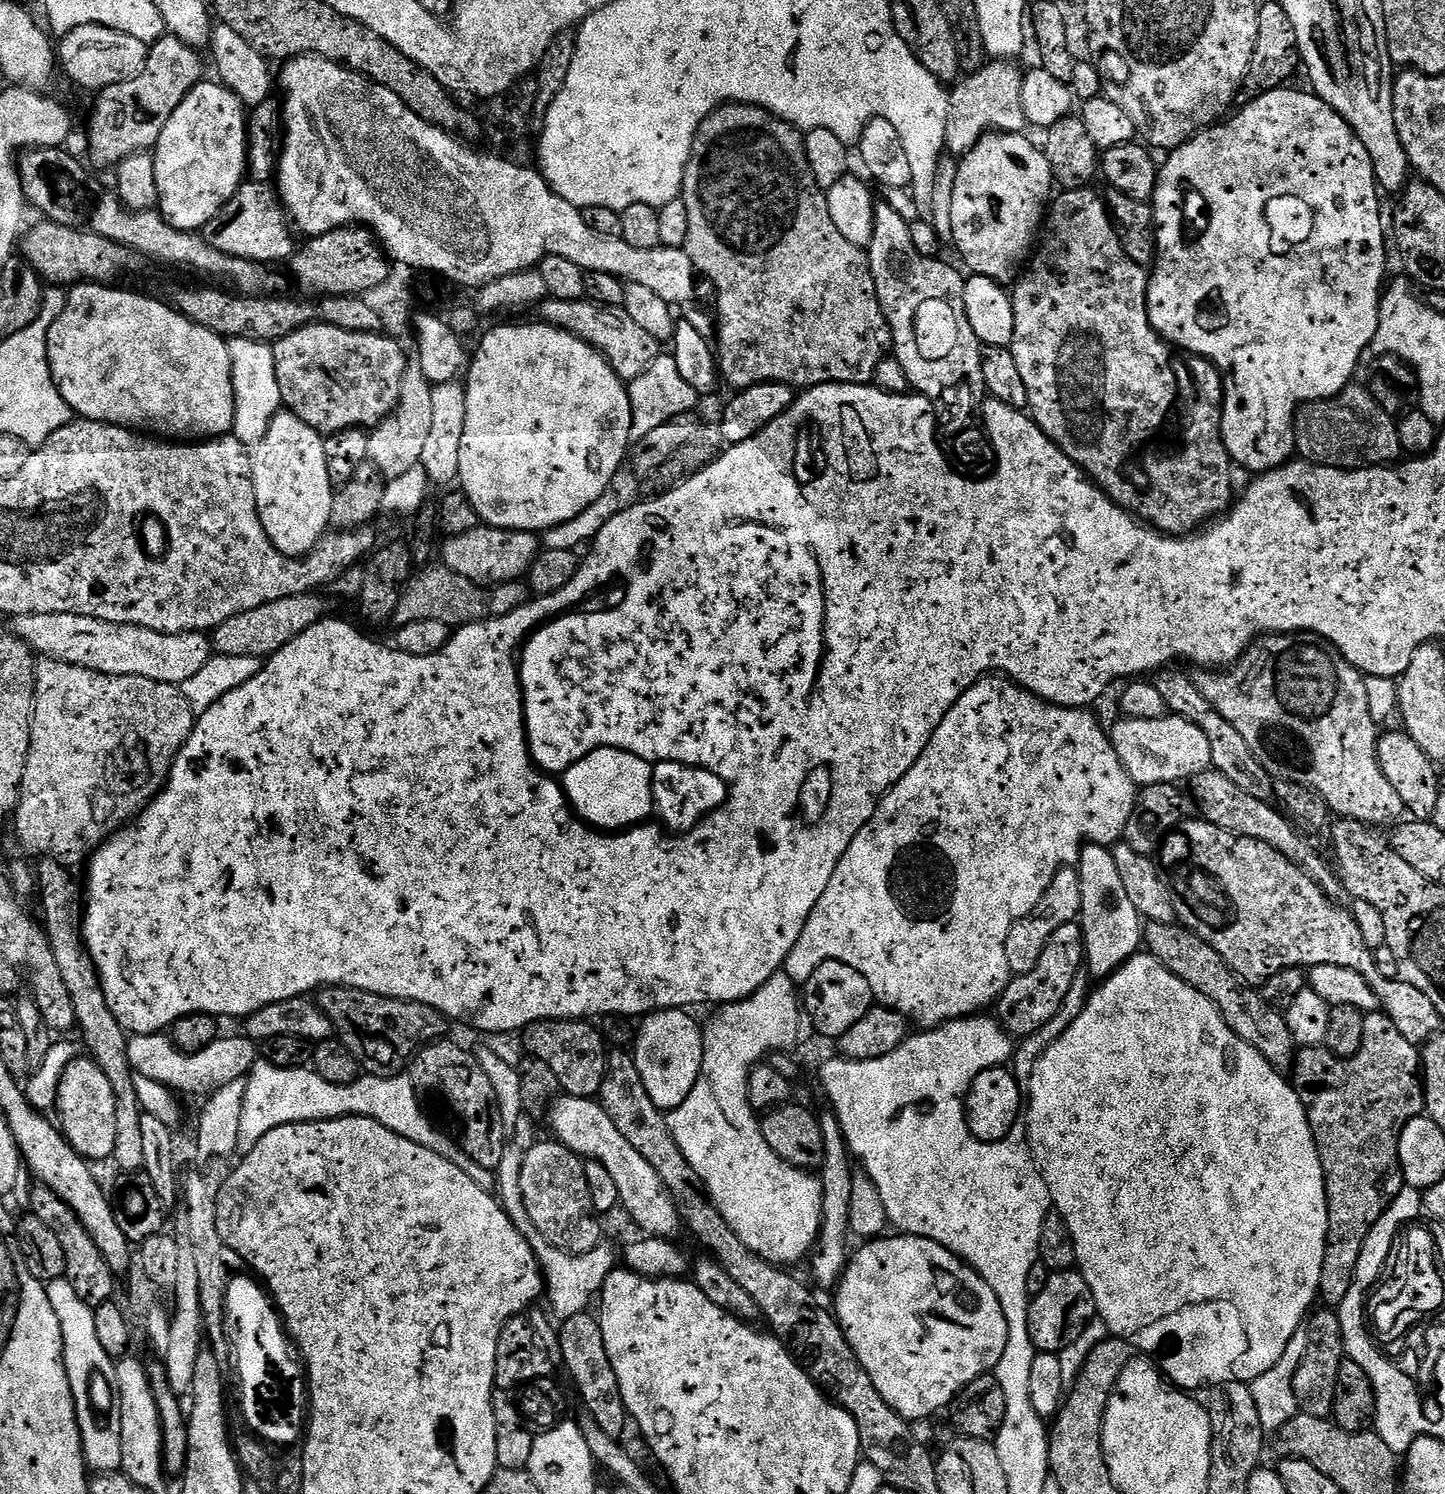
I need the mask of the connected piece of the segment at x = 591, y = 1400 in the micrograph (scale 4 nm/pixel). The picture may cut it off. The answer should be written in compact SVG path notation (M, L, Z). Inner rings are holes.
M591 1311L574 1314L574 1318L559 1325L560 1355L570 1379L576 1383L576 1392L584 1403L583 1411L606 1430L606 1434L623 1437L624 1427L629 1427L630 1417L622 1402L622 1390L618 1386L618 1374L610 1366L610 1354L606 1354L606 1341L602 1339L602 1326Z

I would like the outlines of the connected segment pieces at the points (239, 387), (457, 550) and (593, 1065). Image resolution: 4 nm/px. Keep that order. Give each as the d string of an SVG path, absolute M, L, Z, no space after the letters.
M228 340L228 349L232 363L234 398L236 399L234 435L244 445L255 446L260 443L270 422L282 408L272 344L250 342L249 340Z
M481 526L470 534L458 534L443 541L443 567L470 578L476 584L505 584L527 577L532 564L542 551L542 540L537 533Z
M539 1020L523 1029L524 1048L529 1057L546 1062L558 1078L567 1095L586 1098L599 1097L600 1087L608 1069L609 1045L599 1027L591 1028L584 1020Z

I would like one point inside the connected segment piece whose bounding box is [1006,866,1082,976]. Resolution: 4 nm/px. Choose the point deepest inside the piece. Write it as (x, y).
(1060, 906)

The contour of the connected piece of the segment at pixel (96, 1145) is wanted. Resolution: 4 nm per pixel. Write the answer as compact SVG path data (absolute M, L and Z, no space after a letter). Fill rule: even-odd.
M77 1058L66 1066L58 1086L55 1111L60 1112L58 1127L78 1155L89 1162L107 1161L114 1154L116 1099L106 1074L90 1058Z

